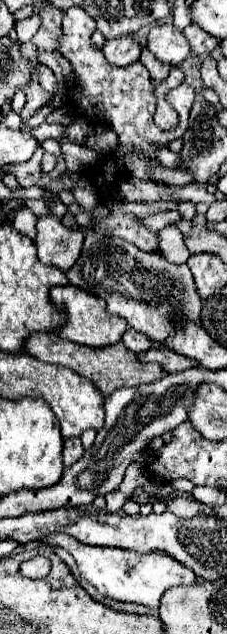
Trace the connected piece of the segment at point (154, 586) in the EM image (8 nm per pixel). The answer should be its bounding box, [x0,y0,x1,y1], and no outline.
[41,534,195,608]

